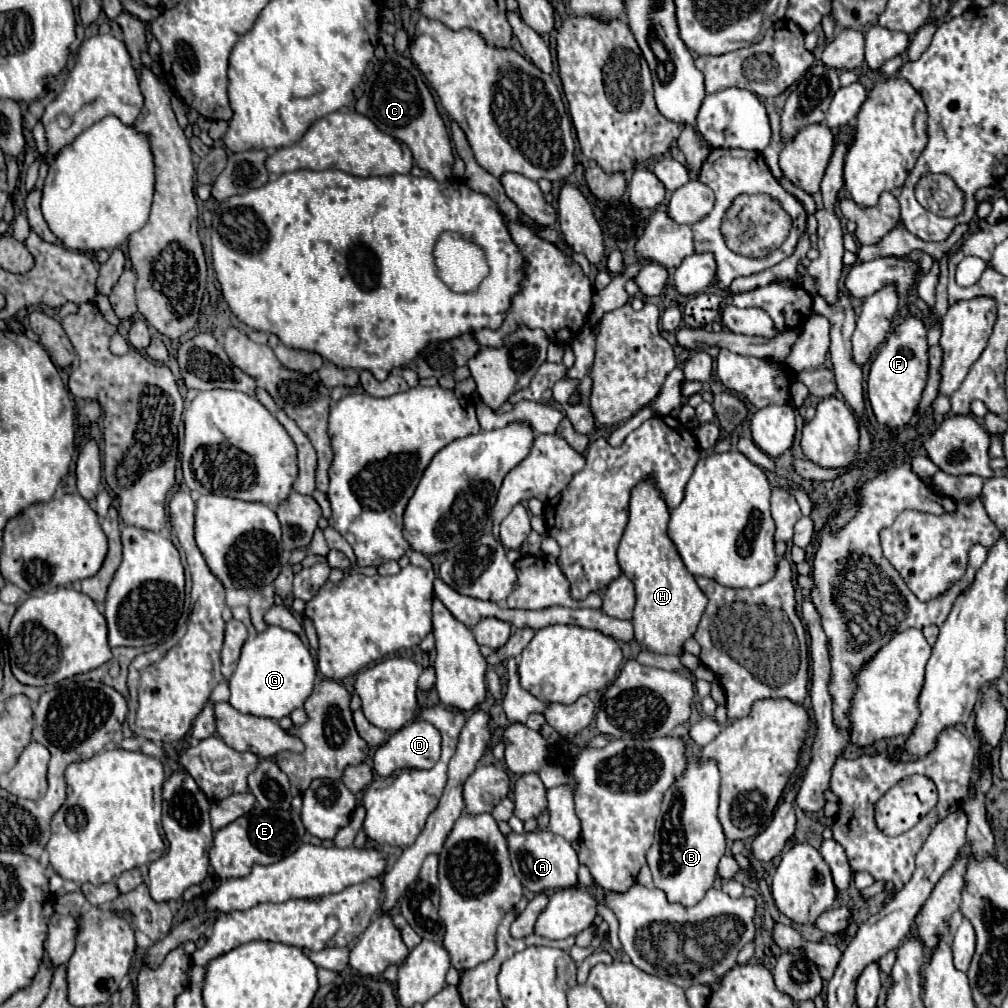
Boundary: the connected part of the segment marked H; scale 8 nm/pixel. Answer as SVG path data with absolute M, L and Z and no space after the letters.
M650 478L640 482L632 490L630 518L618 546L618 564L636 588L632 618L636 642L654 654L680 656L684 652L684 642L692 638L698 628L708 598L698 588L696 578L686 570L674 542L670 540L666 532L668 518L670 512L654 488L654 482Z

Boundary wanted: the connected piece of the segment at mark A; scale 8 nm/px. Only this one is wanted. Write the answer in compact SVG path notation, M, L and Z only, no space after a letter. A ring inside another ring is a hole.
M544 810L538 816L538 824L542 828L540 834L522 832L522 834L506 836L508 846L510 846L514 872L516 872L518 880L534 894L542 894L542 892L556 890L556 888L576 888L576 886L580 886L578 884L578 856L576 856L572 844L566 838L546 832L548 822L550 822L550 812Z

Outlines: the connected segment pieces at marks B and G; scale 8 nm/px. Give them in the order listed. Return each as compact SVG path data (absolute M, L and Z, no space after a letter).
M692 756L684 776L664 794L654 844L648 850L646 862L652 870L654 886L664 890L670 902L694 906L718 880L718 862L726 852L726 838L718 820L718 786L720 774L716 762L698 764L698 758Z
M268 626L242 648L236 672L230 678L230 704L244 714L280 720L304 706L304 700L314 688L314 678L316 666L302 640L294 632Z

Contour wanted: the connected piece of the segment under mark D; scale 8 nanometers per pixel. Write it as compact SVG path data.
M426 720L394 732L374 754L374 770L388 778L404 768L428 770L440 760L440 732Z

